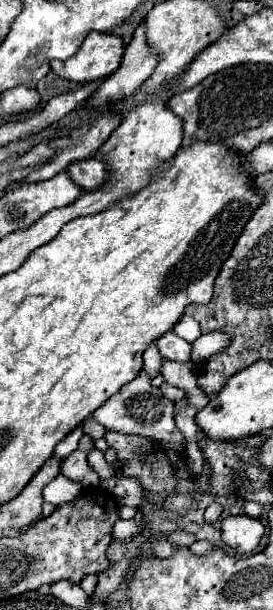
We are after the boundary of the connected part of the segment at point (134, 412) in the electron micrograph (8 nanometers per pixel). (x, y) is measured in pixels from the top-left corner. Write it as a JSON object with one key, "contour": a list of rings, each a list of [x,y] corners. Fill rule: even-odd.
{"contour":[[[145,370],[139,372],[135,380],[125,384],[117,394],[113,394],[101,408],[93,412],[93,418],[103,424],[107,430],[121,432],[121,434],[135,434],[159,442],[173,442],[173,444],[183,444],[183,434],[173,422],[173,410],[175,402],[167,400],[161,392],[153,390],[151,378]]]}

